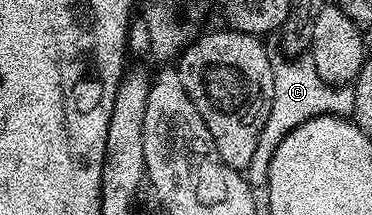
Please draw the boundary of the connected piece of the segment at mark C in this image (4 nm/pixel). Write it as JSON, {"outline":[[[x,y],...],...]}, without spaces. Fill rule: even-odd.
{"outline":[[[301,55],[296,59],[287,60],[291,61],[274,60],[272,62],[273,102],[269,108],[267,123],[263,123],[263,131],[259,131],[259,143],[255,143],[255,155],[251,155],[251,163],[247,163],[247,167],[243,170],[243,176],[248,181],[249,188],[254,191],[260,191],[260,189],[261,191],[268,190],[271,159],[275,155],[279,143],[283,143],[283,139],[287,139],[287,135],[291,135],[291,131],[295,131],[295,127],[299,127],[304,121],[310,121],[313,117],[328,115],[330,117],[344,117],[349,119],[353,116],[355,95],[353,94],[352,88],[329,85],[323,79],[319,79],[319,71],[315,71],[315,63],[312,57],[308,55]]]}

